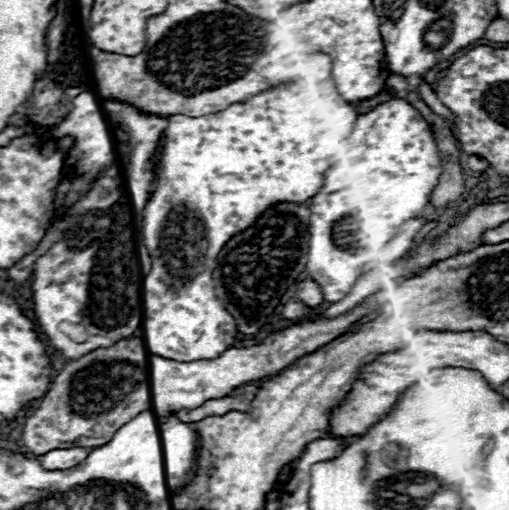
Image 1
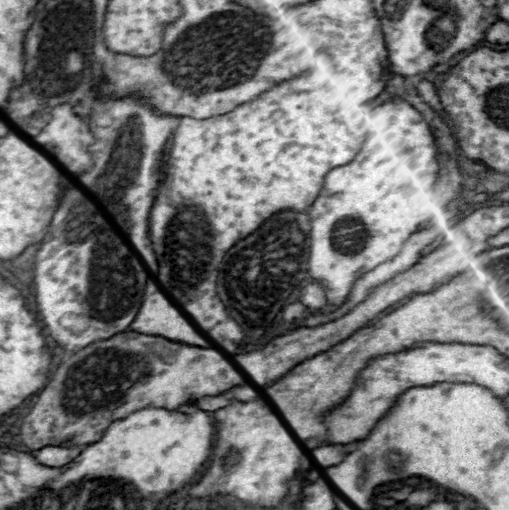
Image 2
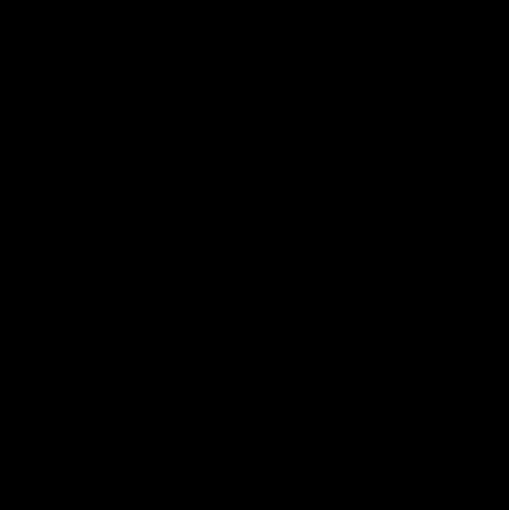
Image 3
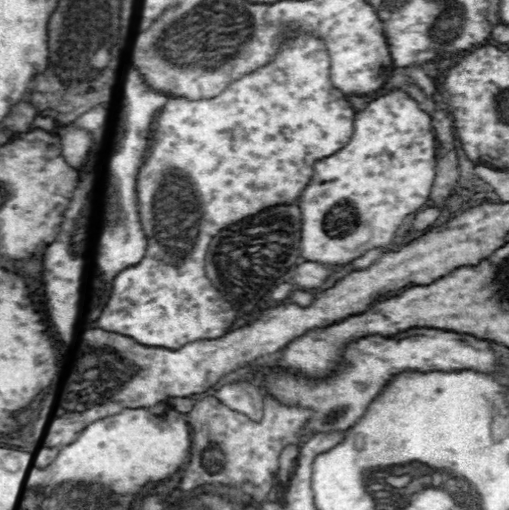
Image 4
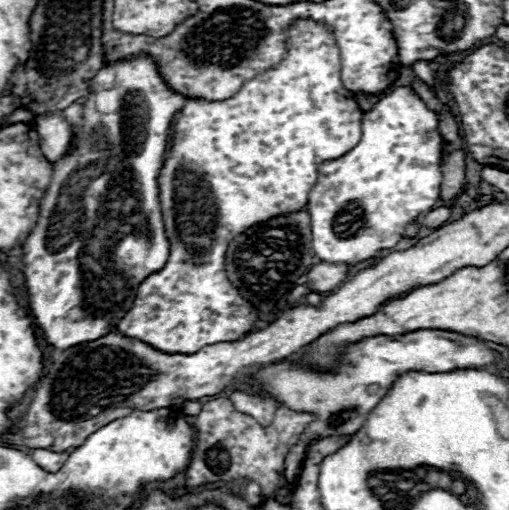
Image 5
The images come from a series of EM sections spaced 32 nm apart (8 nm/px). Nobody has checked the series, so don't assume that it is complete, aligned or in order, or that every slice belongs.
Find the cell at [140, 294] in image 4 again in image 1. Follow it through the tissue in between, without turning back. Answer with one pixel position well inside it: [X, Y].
[221, 171]

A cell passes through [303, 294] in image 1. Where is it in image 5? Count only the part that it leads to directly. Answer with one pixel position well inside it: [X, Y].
[324, 278]

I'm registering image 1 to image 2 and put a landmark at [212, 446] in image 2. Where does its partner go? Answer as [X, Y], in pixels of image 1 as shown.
[193, 457]

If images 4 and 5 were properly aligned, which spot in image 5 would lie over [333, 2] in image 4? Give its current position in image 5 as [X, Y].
[345, 5]

